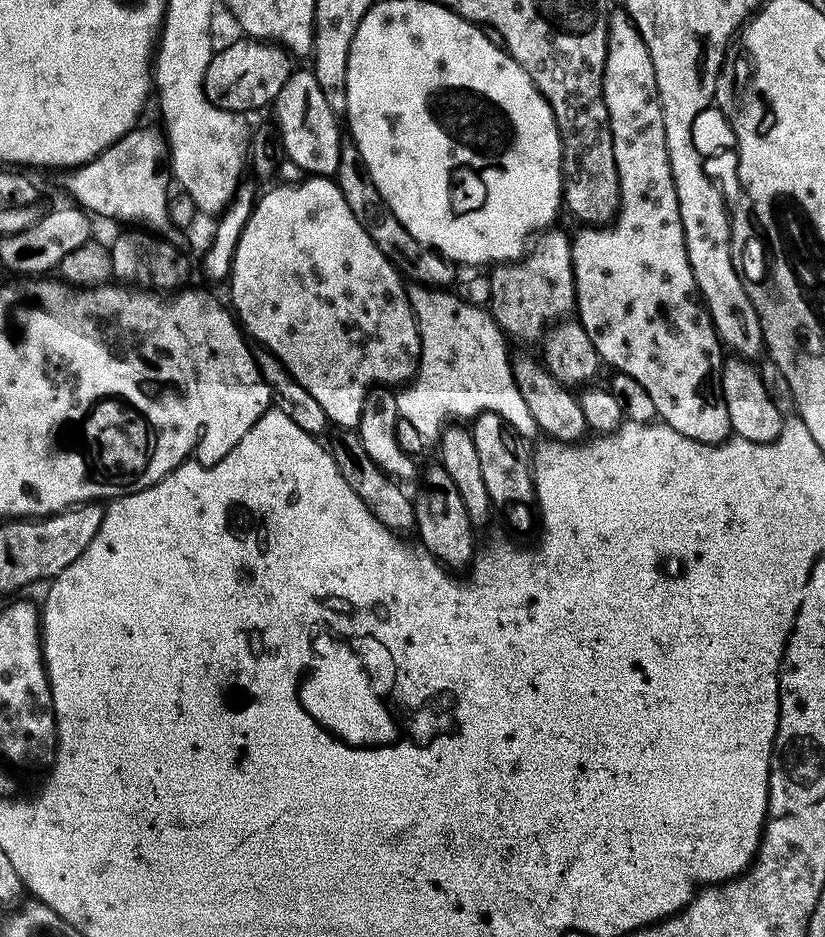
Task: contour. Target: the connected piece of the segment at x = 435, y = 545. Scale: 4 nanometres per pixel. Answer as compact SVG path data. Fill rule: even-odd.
M433 462L428 469L424 468L422 480L423 478L424 485L414 492L412 501L416 515L415 535L420 535L419 543L423 551L440 561L445 568L467 569L474 559L474 551L472 552L474 525L467 514L466 505L462 502L462 497L458 494L458 489L451 481L450 475L439 463Z

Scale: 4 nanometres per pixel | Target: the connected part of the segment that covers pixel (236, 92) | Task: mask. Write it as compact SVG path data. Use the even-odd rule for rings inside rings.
M239 38L213 53L204 79L204 95L212 104L228 112L245 113L271 105L289 80L294 66L287 51L279 45L251 38Z

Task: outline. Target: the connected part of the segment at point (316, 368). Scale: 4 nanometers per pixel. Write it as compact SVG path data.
M312 174L307 178L301 178L296 184L280 182L277 185L277 188L270 189L257 204L251 205L248 218L243 221L241 227L244 229L241 230L236 244L234 240L230 261L233 304L231 307L234 309L243 331L253 341L256 339L260 346L273 352L280 359L282 366L286 366L289 374L318 401L318 406L322 406L329 421L337 429L356 430L360 426L362 402L366 398L369 388L373 386L404 386L415 376L416 366L420 362L420 332L416 329L416 315L413 314L412 306L408 302L405 281L395 266L384 257L382 250L378 250L378 246L374 246L374 242L370 238L370 234L366 234L362 222L358 222L358 218L354 218L350 206L346 206L346 198L342 198L342 190L336 185L335 179Z

